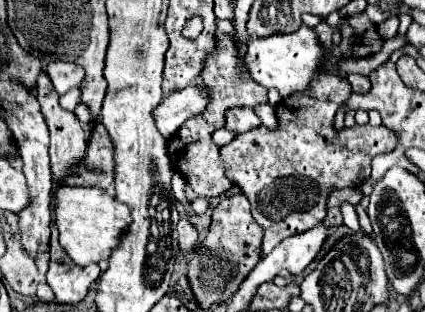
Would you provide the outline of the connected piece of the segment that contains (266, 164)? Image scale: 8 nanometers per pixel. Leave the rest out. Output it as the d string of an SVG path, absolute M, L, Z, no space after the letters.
M405 37L385 41L383 49L367 59L335 61L335 57L327 57L327 65L323 65L319 77L311 81L307 93L295 93L295 97L287 97L287 101L277 105L277 129L271 131L259 125L257 129L239 133L229 145L221 147L221 163L227 177L249 197L253 219L265 229L261 257L271 253L285 237L319 225L327 215L327 193L333 187L359 187L371 175L371 159L395 149L397 137L385 125L373 127L367 123L339 131L333 129L335 109L347 99L349 85L331 71L343 69L369 75L375 67L383 65L393 51L401 49L403 43Z

